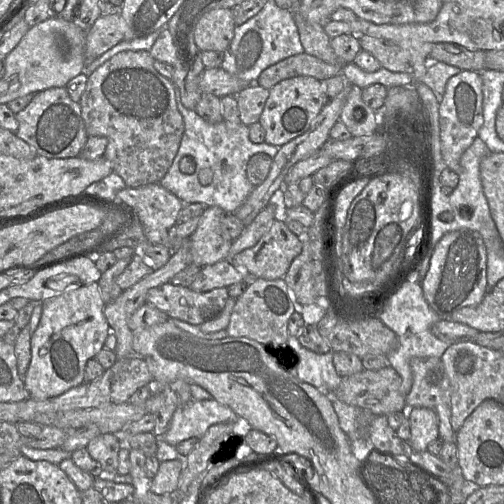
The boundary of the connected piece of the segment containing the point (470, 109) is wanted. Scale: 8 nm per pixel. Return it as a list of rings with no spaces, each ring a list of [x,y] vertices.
[[[461,70],[448,80],[439,105],[441,154],[447,168],[458,175],[461,156],[478,137],[483,122],[483,91],[480,72]]]

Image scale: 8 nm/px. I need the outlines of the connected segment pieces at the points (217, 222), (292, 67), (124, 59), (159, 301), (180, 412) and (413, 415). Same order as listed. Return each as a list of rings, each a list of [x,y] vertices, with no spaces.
[[[218,206],[206,207],[194,233],[187,239],[191,263],[199,267],[215,264],[229,258],[232,243],[221,234],[221,220],[226,213]]]
[[[306,52],[285,58],[262,71],[255,84],[270,89],[278,82],[296,76],[311,76],[323,81],[332,76],[341,74],[343,66],[326,63]]]
[[[148,51],[120,52],[89,77],[79,102],[88,136],[107,138],[104,157],[127,187],[159,183],[169,170],[184,133],[175,84],[154,67]]]
[[[168,282],[151,288],[147,292],[146,303],[165,312],[169,317],[200,326],[218,315],[224,309],[228,298],[225,287],[196,292],[189,287]]]
[[[215,399],[195,400],[177,407],[170,427],[162,439],[172,446],[192,437],[201,438],[214,424],[237,421],[238,416],[229,407]]]
[[[407,408],[410,421],[409,444],[416,452],[426,451],[428,445],[439,438],[438,416],[431,408]]]

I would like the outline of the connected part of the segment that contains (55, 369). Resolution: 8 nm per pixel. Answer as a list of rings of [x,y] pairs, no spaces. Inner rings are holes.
[[[97,282],[79,283],[70,291],[47,297],[41,304],[42,315],[36,330],[31,334],[31,362],[23,382],[30,397],[46,400],[84,383],[86,363],[104,348],[111,327],[104,315],[105,303]]]

